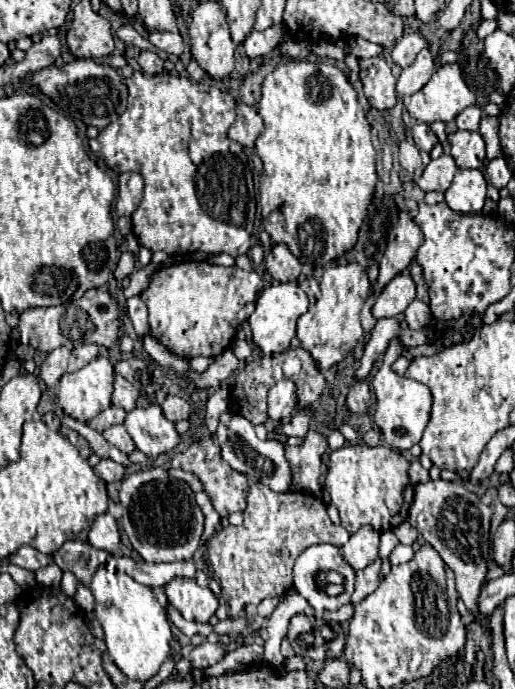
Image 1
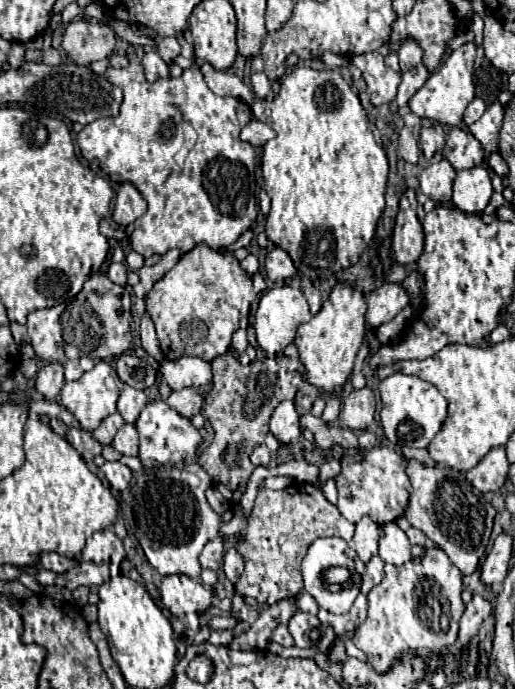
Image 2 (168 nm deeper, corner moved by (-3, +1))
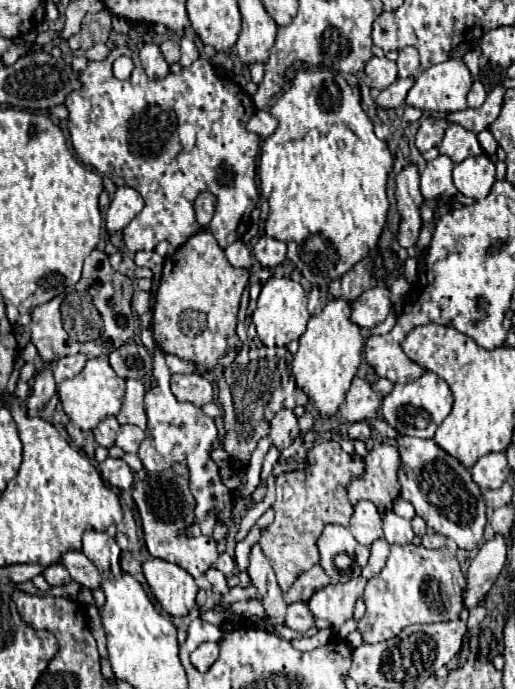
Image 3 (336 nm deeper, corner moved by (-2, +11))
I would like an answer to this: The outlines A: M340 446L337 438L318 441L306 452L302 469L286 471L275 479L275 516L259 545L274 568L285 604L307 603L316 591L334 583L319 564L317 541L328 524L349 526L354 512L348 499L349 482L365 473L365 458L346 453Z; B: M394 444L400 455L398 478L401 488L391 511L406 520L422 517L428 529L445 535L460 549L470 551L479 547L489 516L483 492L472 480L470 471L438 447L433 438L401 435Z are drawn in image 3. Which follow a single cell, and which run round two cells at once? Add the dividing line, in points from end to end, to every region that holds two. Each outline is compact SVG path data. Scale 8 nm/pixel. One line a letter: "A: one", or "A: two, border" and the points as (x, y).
A: two, border (318, 564), (314, 564), (305, 570), (284, 594)
B: two, border (399, 496), (412, 505), (416, 515)

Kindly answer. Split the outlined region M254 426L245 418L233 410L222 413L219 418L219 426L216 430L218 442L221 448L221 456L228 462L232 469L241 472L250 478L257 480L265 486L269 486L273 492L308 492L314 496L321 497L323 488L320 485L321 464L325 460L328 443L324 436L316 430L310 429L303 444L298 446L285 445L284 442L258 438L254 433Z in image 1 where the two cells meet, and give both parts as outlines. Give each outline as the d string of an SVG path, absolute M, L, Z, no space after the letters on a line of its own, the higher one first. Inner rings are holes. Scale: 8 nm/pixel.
M233 410L222 413L216 434L223 460L228 462L232 469L246 475L250 480L257 480L261 484L269 486L273 492L289 493L297 491L292 481L290 463L284 457L284 442L281 441L280 444L278 440L272 440L273 437L262 440L254 433L254 428L245 416L239 415Z
M310 429L303 444L298 446L285 445L286 460L292 469L292 481L297 491L308 492L321 497L323 488L320 485L321 464L325 460L328 443L324 436Z

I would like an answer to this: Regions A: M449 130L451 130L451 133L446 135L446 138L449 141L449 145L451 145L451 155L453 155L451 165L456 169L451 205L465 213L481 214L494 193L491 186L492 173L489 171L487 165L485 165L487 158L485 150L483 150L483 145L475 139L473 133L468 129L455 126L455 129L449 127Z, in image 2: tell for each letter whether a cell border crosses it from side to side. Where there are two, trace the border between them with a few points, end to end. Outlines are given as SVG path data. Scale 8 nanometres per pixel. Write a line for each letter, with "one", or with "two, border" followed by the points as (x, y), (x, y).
A: two, border (484, 165), (470, 168), (456, 171)

